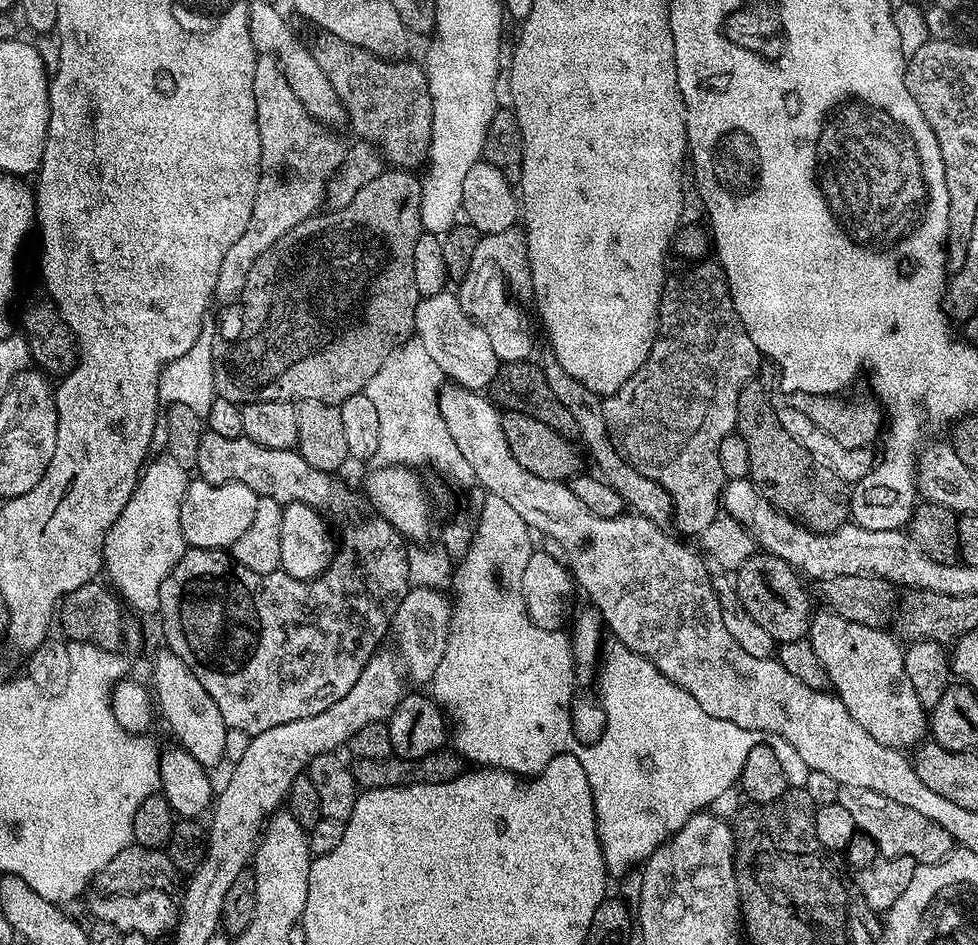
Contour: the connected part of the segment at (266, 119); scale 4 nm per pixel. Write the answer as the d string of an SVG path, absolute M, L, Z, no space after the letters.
M260 58L256 61L254 74L254 106L256 107L256 121L258 122L258 142L260 143L260 177L254 210L250 214L248 229L226 250L226 258L222 258L222 266L218 270L218 282L215 295L224 302L239 297L248 284L248 275L256 264L259 256L267 257L272 247L284 235L295 233L305 222L311 221L321 211L328 195L328 184L342 166L346 144L343 144L325 125L317 123L303 108L302 102L295 96L281 72L280 65L275 59Z

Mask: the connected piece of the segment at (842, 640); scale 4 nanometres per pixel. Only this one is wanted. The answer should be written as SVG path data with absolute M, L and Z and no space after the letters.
M820 610L817 616L815 613L811 617L806 638L826 670L829 685L833 689L836 687L835 695L846 706L850 718L854 718L854 722L858 722L858 726L862 726L862 730L866 730L866 734L874 738L874 742L882 742L882 746L890 746L897 750L908 750L908 747L911 749L925 739L930 728L930 716L918 702L914 686L910 686L910 678L906 678L904 648L898 643L895 635L887 636L886 633L884 628L862 626L833 612Z

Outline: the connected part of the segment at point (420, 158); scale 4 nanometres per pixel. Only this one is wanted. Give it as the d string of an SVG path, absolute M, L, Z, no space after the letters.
M320 34L316 45L311 45L311 52L318 66L329 76L330 85L341 100L347 119L359 139L375 144L380 149L380 155L393 169L416 170L427 161L431 144L432 102L428 89L427 78L419 63L411 64L408 58L386 60L373 56L364 48L354 48L342 42L336 36Z

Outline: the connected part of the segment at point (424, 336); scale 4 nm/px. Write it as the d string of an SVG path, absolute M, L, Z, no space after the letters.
M445 290L420 299L416 307L415 335L451 383L473 390L487 389L502 362L494 354L494 346L490 346L486 330L482 330L482 326L478 326L464 313L459 295L452 293L451 296L450 293Z

